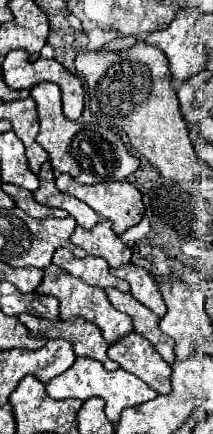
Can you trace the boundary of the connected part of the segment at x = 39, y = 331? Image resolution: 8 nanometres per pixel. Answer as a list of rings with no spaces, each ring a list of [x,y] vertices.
[[[22,313],[18,317],[30,331],[30,337],[42,337],[42,339],[64,339],[70,341],[74,347],[76,357],[90,357],[98,359],[106,371],[116,371],[120,365],[116,361],[110,361],[106,355],[106,341],[96,325],[90,325],[88,321],[82,321],[80,317],[74,321],[42,321],[38,317],[30,317],[28,313]]]

